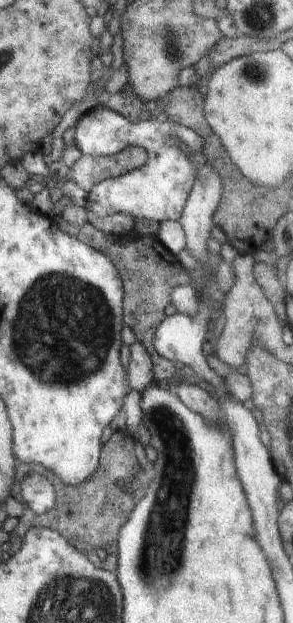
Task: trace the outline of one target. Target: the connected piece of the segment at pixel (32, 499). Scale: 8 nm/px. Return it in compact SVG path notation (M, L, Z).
M31 472L22 481L22 497L35 516L54 515L57 500L52 482L43 474Z

